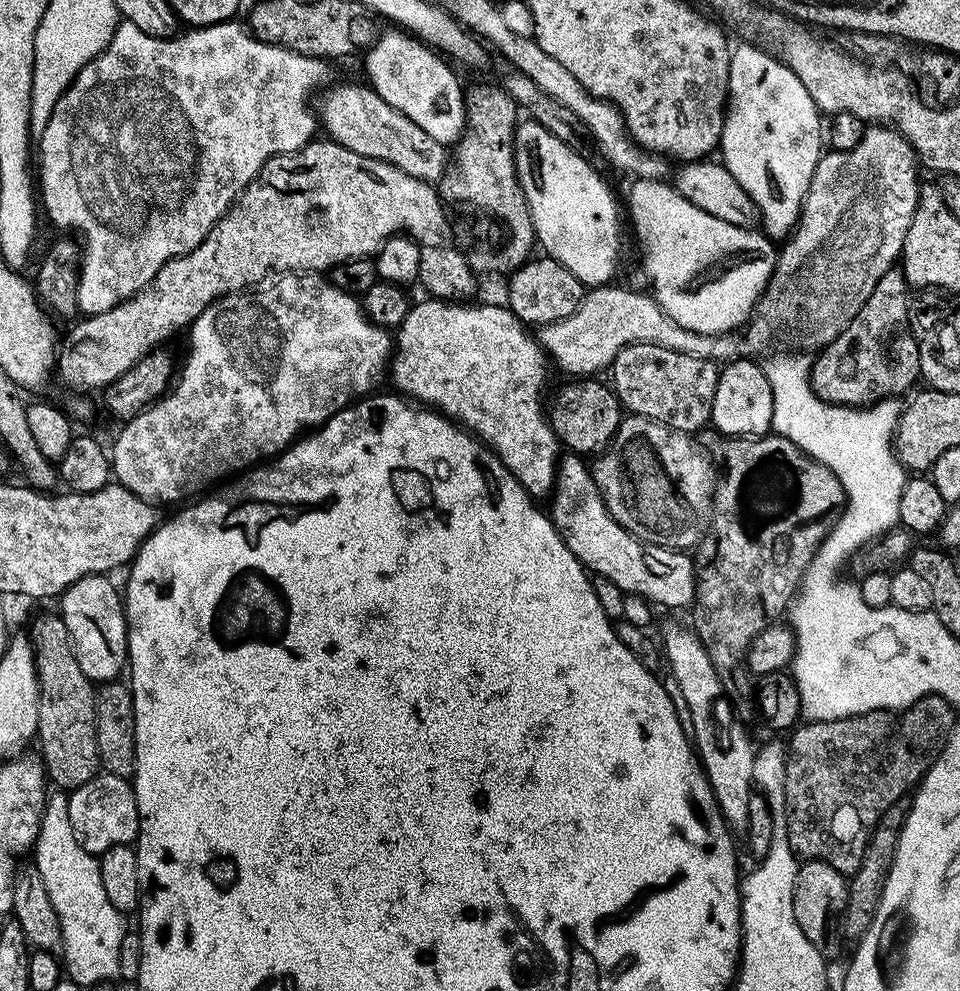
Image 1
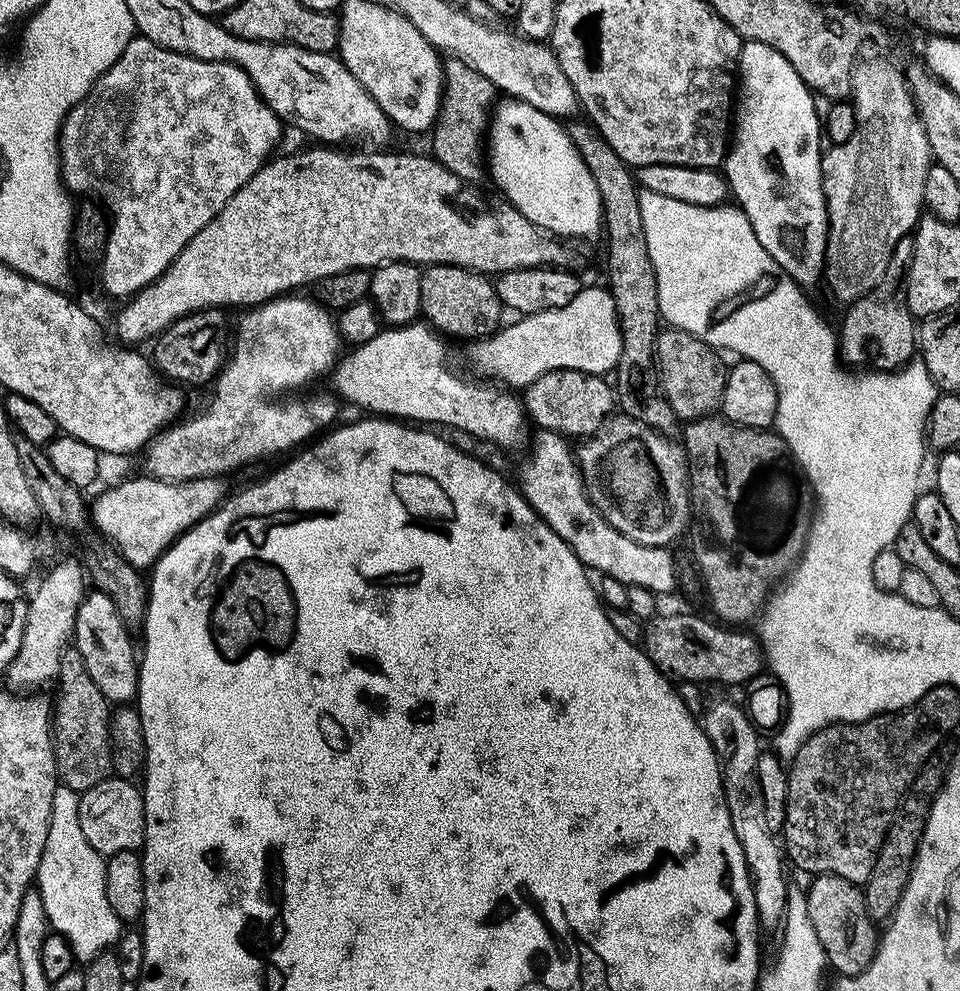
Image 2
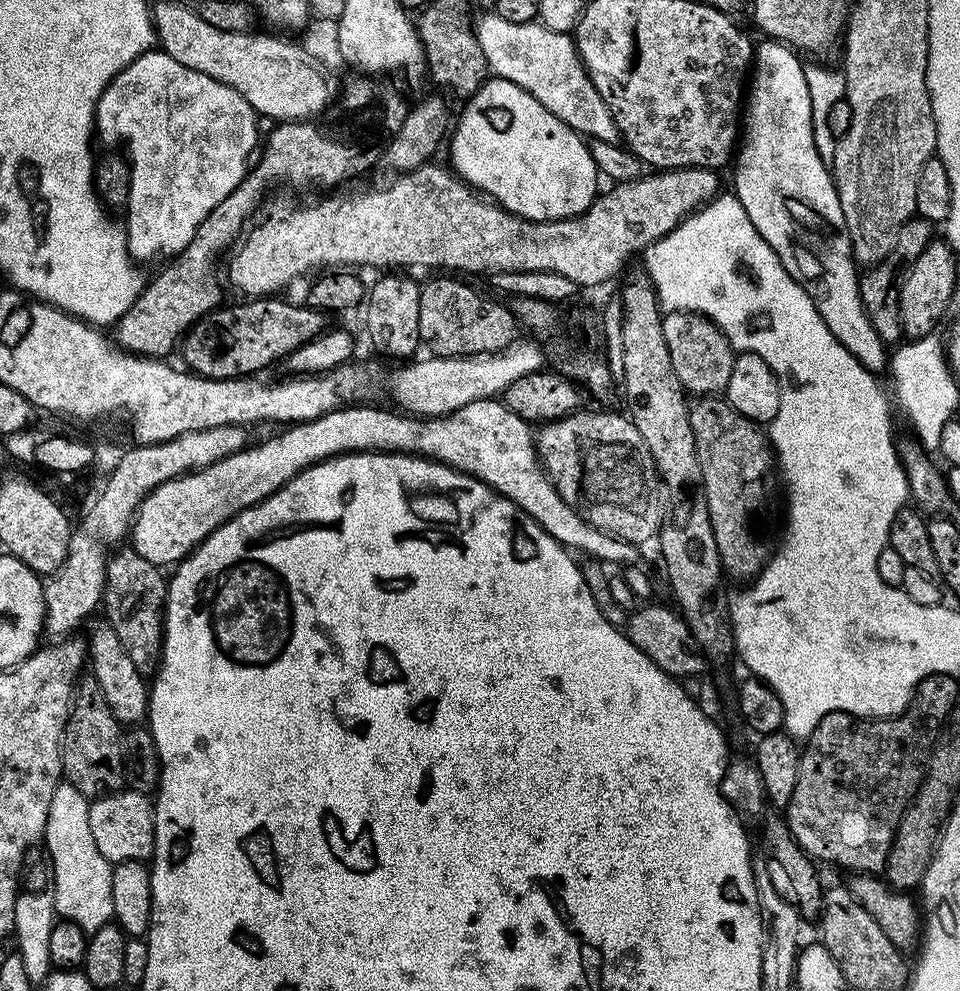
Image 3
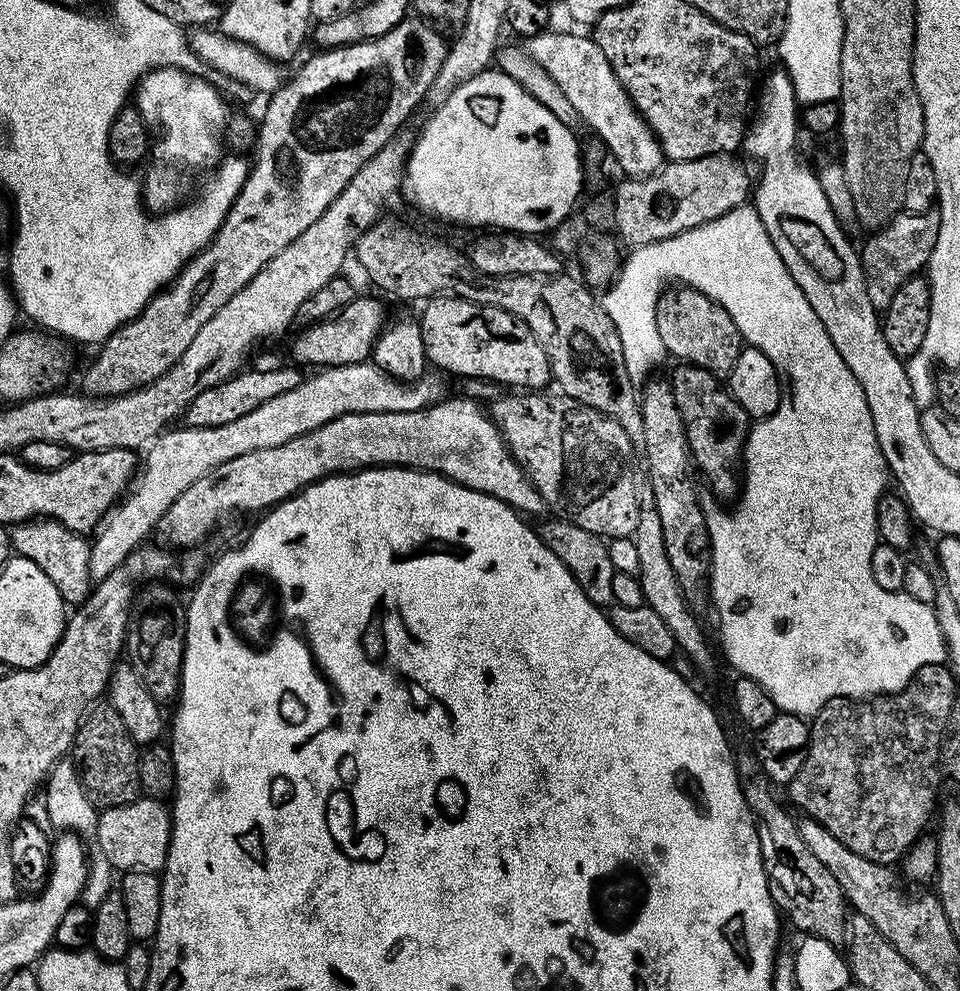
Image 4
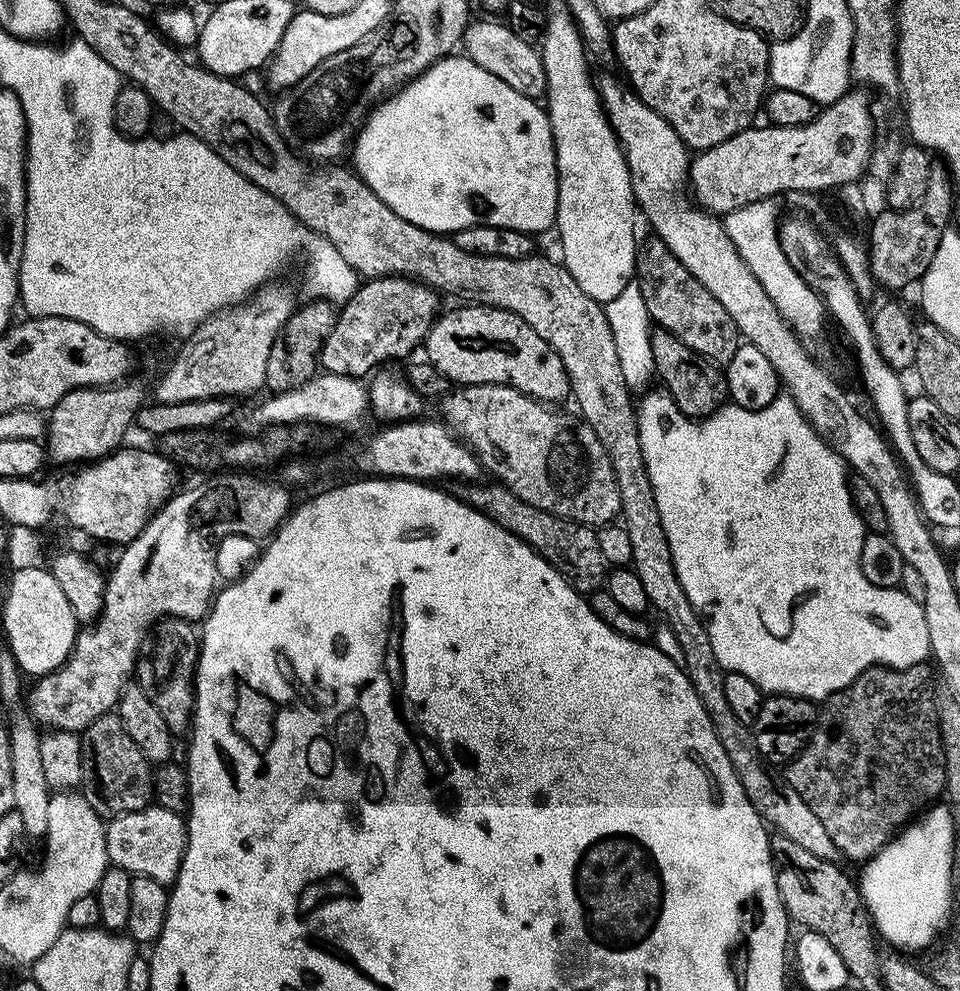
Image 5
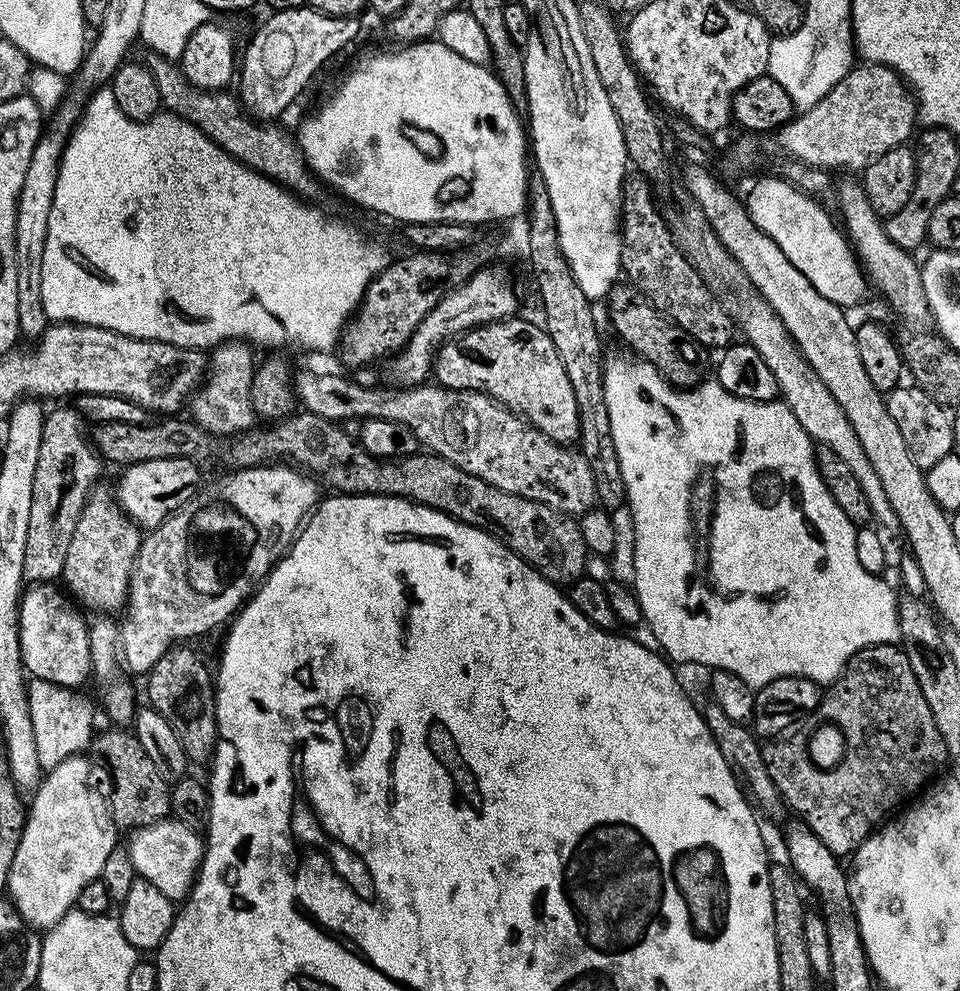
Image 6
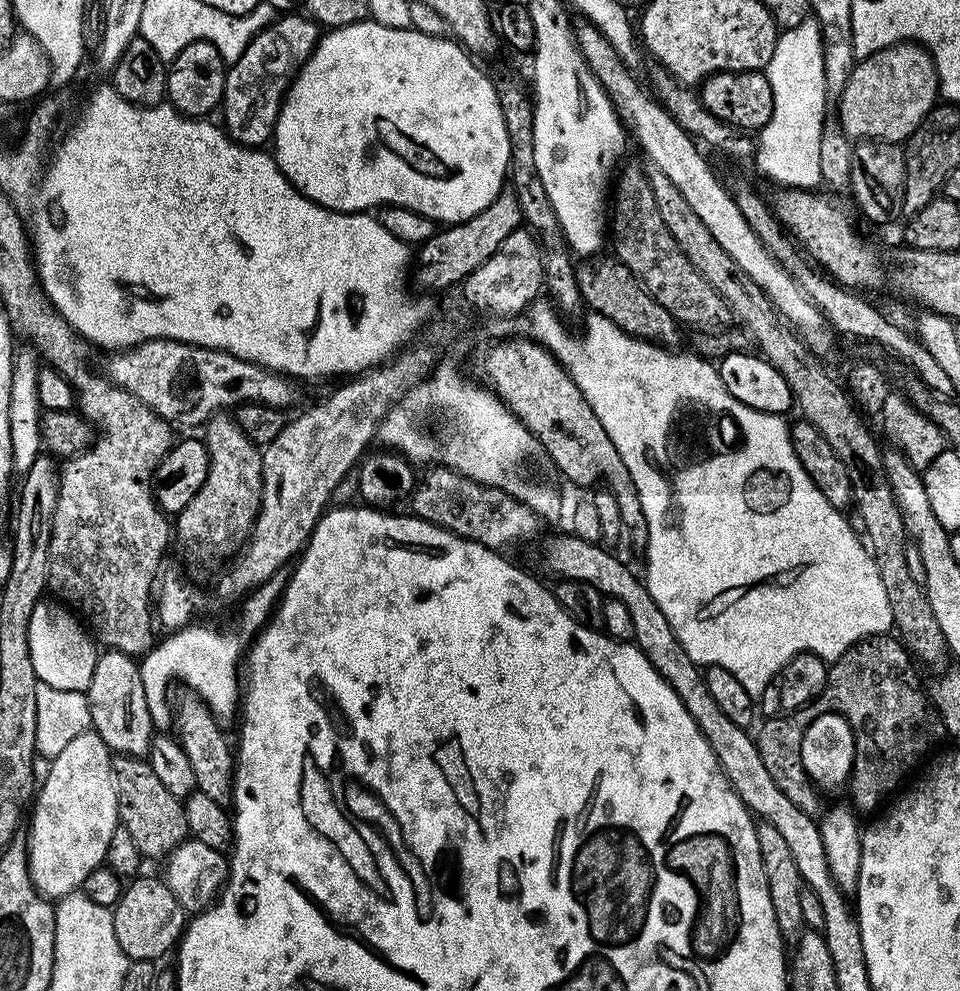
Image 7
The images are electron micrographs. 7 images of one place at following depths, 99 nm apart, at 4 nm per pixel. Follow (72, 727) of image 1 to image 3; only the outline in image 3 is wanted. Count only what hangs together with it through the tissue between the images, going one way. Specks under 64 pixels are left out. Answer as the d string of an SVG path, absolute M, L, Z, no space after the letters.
M91 678L81 679L72 701L72 710L68 713L64 737L60 739L60 766L63 779L75 788L81 789L89 798L116 786L111 784L121 783L124 775L120 749L121 735L122 725L116 721L114 714L106 706L106 698L98 682Z

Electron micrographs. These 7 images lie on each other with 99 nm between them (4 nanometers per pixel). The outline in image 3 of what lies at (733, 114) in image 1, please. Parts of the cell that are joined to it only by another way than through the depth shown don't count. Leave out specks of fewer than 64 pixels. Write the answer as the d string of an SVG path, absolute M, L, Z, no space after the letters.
M767 38L761 39L761 41L761 44L757 43L754 48L754 63L750 69L750 87L746 92L746 111L742 116L742 143L734 156L734 165L736 164L734 195L738 198L738 202L742 202L742 206L746 210L746 218L750 218L750 222L754 222L754 230L758 230L758 234L768 243L770 250L774 250L774 254L778 254L778 262L782 262L782 266L790 274L790 278L794 278L794 282L798 282L798 286L802 286L802 290L806 290L806 294L810 294L818 314L822 314L822 322L826 322L826 326L830 326L830 334L834 334L834 338L838 338L838 342L842 342L842 346L846 346L846 350L850 350L850 354L854 354L854 358L858 358L858 362L863 368L877 374L883 373L883 368L885 371L886 365L889 363L890 352L884 339L878 334L878 330L874 330L874 326L862 306L860 276L858 275L858 265L852 259L852 243L846 230L846 218L842 218L842 206L838 202L836 184L832 181L829 165L826 163L825 157L823 160L819 150L816 149L814 132L816 130L812 122L810 89L806 87L806 78L804 77L805 65L800 64L801 57L788 45Z

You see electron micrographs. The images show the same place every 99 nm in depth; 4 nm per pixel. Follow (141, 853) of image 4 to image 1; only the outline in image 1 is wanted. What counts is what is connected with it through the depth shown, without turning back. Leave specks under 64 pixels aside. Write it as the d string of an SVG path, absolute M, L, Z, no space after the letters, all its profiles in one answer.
M97 774L90 782L71 789L67 793L70 806L70 826L74 826L74 834L78 842L87 852L99 854L110 850L114 846L123 844L135 845L136 836L140 832L140 819L138 818L138 802L131 783L122 776Z

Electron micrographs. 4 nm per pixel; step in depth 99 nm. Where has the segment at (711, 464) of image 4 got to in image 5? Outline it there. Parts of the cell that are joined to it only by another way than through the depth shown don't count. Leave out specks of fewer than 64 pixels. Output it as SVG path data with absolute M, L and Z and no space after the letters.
M656 328L651 333L653 360L656 367L655 375L661 380L663 391L678 406L682 414L693 418L711 416L721 403L722 397L722 372L717 365L699 356L686 342L678 342L674 334L664 328Z

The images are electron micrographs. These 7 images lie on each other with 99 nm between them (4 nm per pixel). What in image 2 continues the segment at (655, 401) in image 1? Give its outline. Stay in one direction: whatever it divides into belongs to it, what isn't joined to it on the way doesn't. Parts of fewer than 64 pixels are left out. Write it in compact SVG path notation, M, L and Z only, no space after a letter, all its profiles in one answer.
M665 327L656 337L656 362L658 369L658 384L662 394L668 399L668 404L674 410L677 421L687 422L699 420L701 416L711 416L720 408L724 397L724 387L728 377L726 364L720 361L721 353L715 347L702 342L689 332L683 332L681 328Z

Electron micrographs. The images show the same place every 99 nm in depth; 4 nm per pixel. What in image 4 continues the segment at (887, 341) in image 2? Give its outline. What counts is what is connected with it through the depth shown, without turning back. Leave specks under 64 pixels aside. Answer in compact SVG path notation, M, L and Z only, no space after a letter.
M901 211L890 223L877 228L859 249L860 265L864 271L866 294L878 310L890 306L894 294L910 277L923 273L928 266L930 254L934 254L934 242L938 242L939 211L905 212Z

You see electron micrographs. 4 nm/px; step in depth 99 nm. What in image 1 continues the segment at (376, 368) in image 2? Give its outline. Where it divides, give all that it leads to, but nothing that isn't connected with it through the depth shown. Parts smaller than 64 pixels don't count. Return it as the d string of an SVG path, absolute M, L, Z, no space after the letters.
M423 299L409 307L394 336L390 372L392 368L395 391L455 420L491 448L529 497L547 497L556 483L562 445L546 412L544 416L544 383L548 380L550 361L539 339L528 333L531 331L507 306Z

